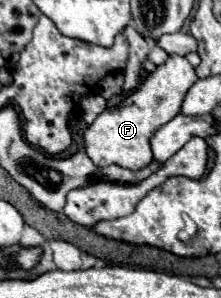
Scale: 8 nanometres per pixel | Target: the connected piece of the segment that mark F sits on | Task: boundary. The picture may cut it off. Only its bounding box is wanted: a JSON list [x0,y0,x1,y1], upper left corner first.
[84,55,198,171]

